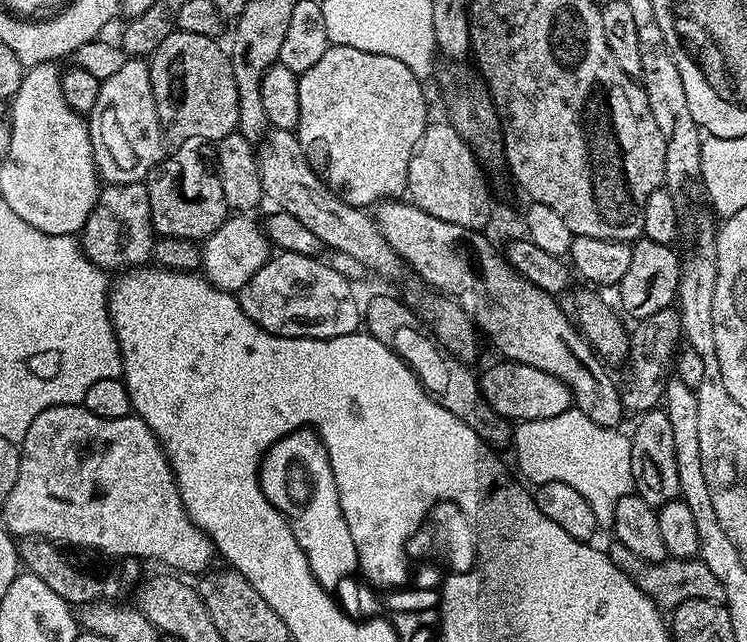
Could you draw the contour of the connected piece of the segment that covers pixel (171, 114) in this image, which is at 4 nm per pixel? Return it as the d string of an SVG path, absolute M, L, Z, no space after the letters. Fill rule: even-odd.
M177 30L162 38L150 57L148 69L150 82L154 86L154 102L158 106L158 118L164 135L171 143L172 140L176 144L184 144L187 140L218 142L238 129L238 86L234 86L234 66L231 55L220 42L210 36Z

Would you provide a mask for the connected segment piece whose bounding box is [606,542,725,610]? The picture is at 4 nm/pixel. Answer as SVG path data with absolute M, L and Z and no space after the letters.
M615 542L609 544L606 551L608 557L614 562L614 566L618 566L618 570L622 570L622 574L626 574L626 578L630 578L630 582L634 582L634 586L638 586L638 590L642 590L650 599L654 600L661 610L677 608L687 600L709 600L715 604L725 603L722 582L718 582L718 578L714 578L710 566L706 566L703 560L669 558L662 562L646 562L646 558L638 558L638 554L626 550L626 546Z

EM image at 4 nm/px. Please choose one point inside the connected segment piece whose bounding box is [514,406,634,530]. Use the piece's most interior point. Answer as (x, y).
(571, 448)

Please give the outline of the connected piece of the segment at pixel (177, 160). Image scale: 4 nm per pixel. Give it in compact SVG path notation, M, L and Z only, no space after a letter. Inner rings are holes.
M184 152L180 157L169 155L160 163L152 167L152 172L146 177L148 193L150 194L150 218L152 228L156 231L157 237L169 236L170 238L186 238L203 242L208 239L222 222L227 220L230 209L226 198L222 194L222 182L214 174L203 176L200 173L200 160L192 152Z

